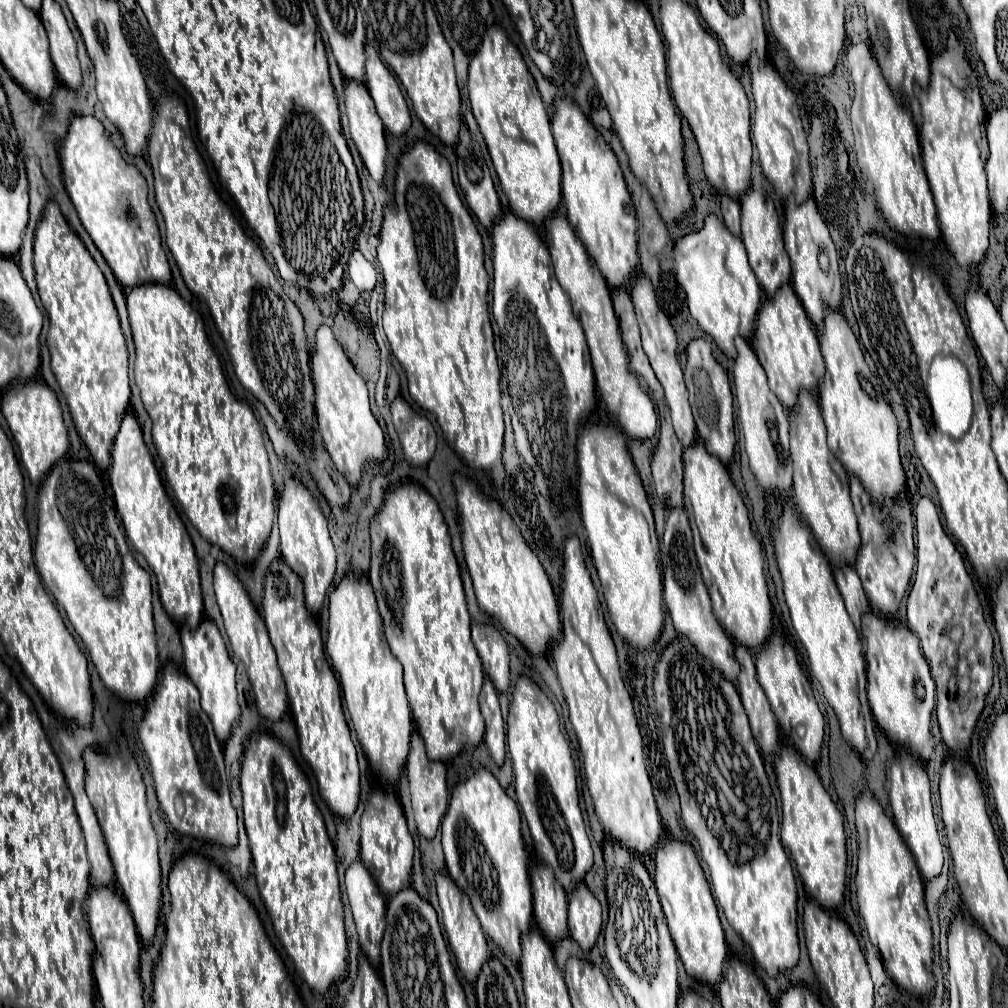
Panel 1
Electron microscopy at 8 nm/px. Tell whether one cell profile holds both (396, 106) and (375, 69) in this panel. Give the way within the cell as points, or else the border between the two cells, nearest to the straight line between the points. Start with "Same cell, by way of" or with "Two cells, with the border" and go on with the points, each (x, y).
Same cell, by way of (377, 85)

